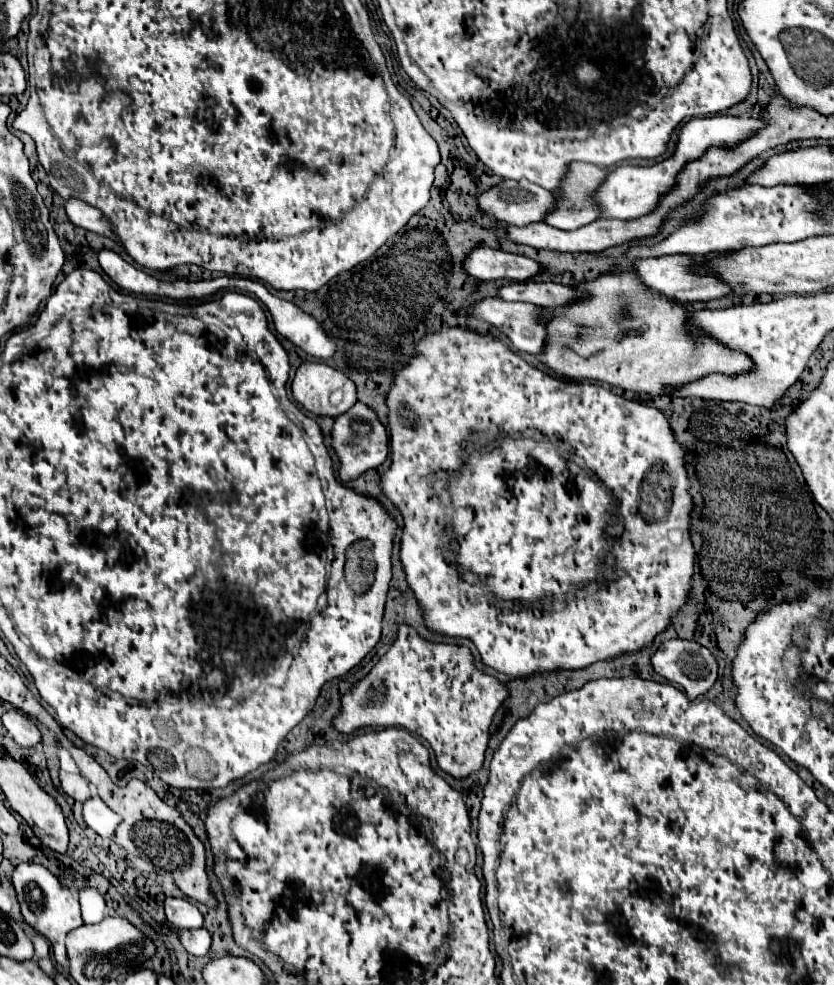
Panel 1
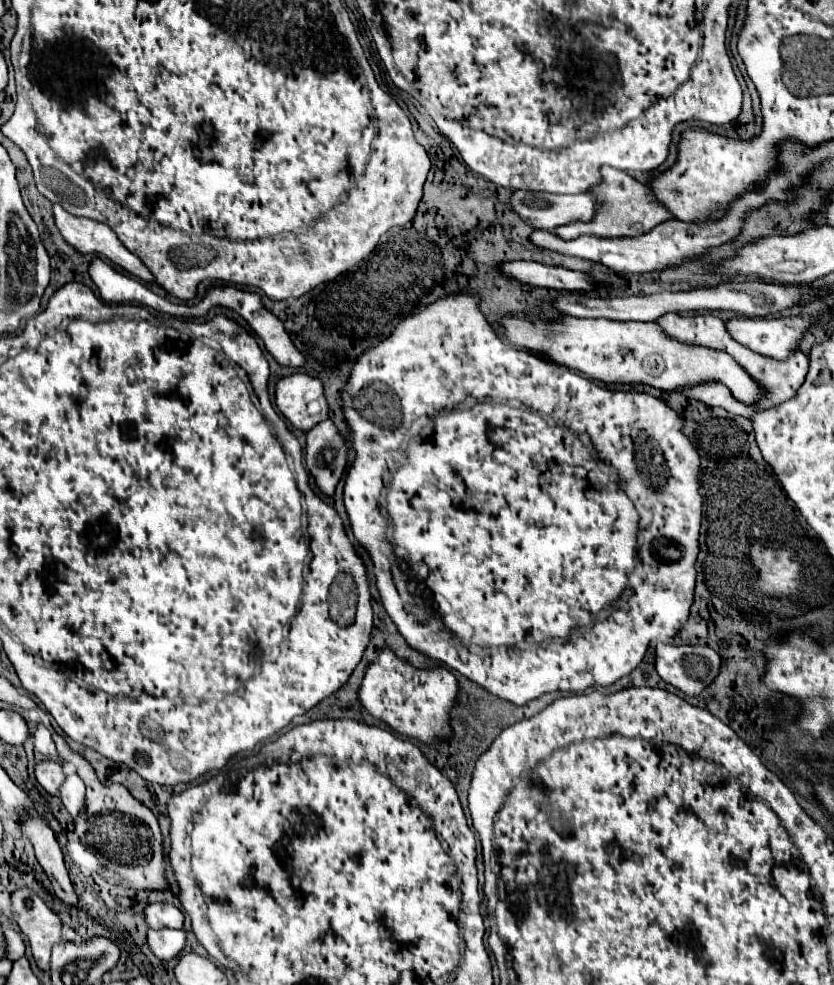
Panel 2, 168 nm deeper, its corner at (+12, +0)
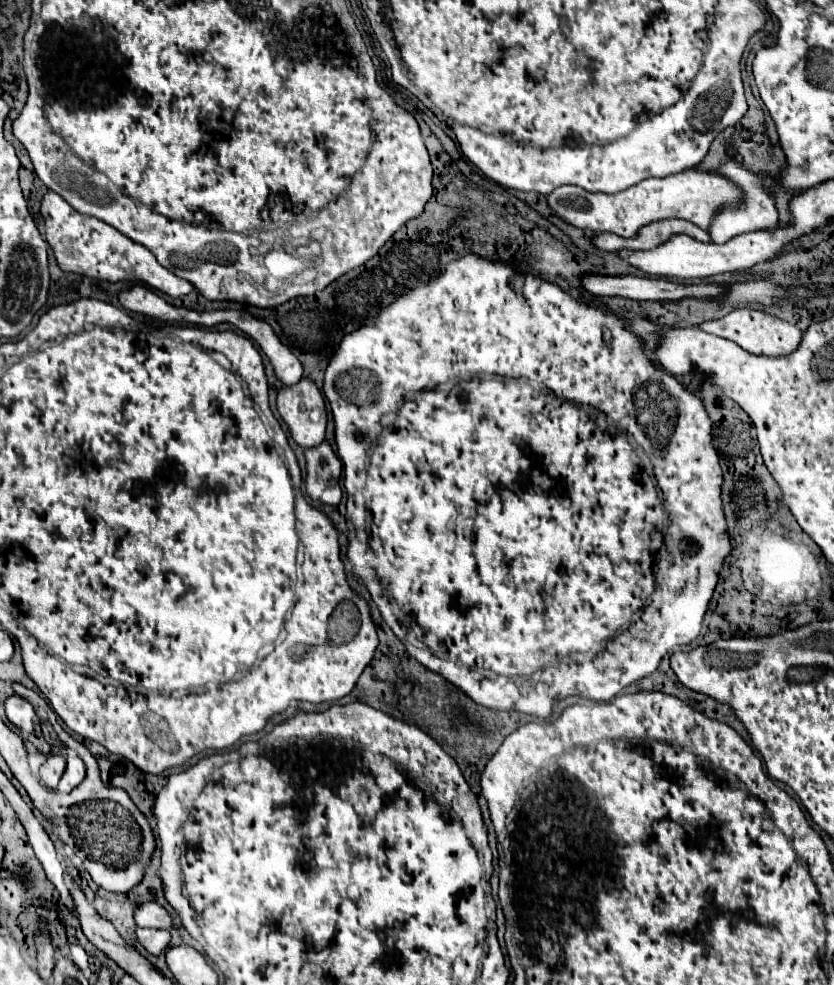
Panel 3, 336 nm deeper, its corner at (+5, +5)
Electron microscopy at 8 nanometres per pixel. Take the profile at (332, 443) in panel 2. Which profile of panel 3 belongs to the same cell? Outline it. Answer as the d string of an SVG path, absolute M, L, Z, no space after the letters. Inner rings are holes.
M322 442L320 446L306 450L304 456L306 456L306 476L304 476L306 494L316 502L336 506L342 498L340 458L332 452L332 446L328 442Z

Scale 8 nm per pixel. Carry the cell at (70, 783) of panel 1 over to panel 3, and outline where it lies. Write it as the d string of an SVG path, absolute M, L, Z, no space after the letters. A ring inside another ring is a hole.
M48 754L46 760L44 760L44 764L40 766L42 784L44 784L46 788L56 790L58 780L60 780L60 776L64 774L64 768L66 768L64 756L60 756L60 754Z

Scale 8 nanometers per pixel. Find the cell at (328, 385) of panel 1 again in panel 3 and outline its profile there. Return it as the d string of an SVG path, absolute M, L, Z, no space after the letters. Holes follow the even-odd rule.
M302 378L290 388L280 388L276 408L298 446L312 448L324 442L326 406L312 380Z

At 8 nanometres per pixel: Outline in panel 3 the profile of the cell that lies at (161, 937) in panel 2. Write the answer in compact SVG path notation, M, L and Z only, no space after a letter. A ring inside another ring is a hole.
M136 928L138 942L150 954L160 954L170 944L170 930L152 930L152 928Z

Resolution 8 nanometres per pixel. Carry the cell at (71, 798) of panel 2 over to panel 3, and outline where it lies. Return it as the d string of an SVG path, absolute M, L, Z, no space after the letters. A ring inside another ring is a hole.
M68 752L66 756L66 770L60 778L60 784L58 784L58 792L72 792L86 776L86 768L84 768L84 762L74 754L74 752Z

